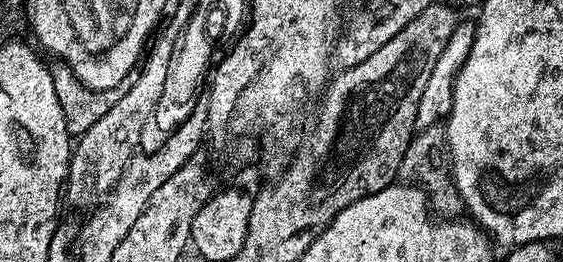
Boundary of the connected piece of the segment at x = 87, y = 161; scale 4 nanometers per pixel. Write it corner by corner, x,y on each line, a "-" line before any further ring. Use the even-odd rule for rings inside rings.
164,36
157,38
153,39
141,63
140,80
136,80
136,85
105,116
100,116
100,120
96,120
96,124
92,124
88,132
81,134
73,143
68,175
69,201
71,198
74,202
83,202
84,205
93,207
114,189
126,165
134,159
139,149
138,141
141,140
146,125
148,128
154,117
154,109
160,100
160,92
164,89
169,60
175,47
173,39
168,40

